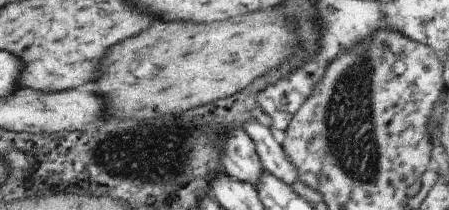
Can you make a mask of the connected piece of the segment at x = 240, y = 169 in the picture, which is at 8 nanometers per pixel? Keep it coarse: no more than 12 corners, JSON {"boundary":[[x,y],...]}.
{"boundary":[[243,127],[231,129],[219,155],[224,172],[259,185],[263,166]]}

